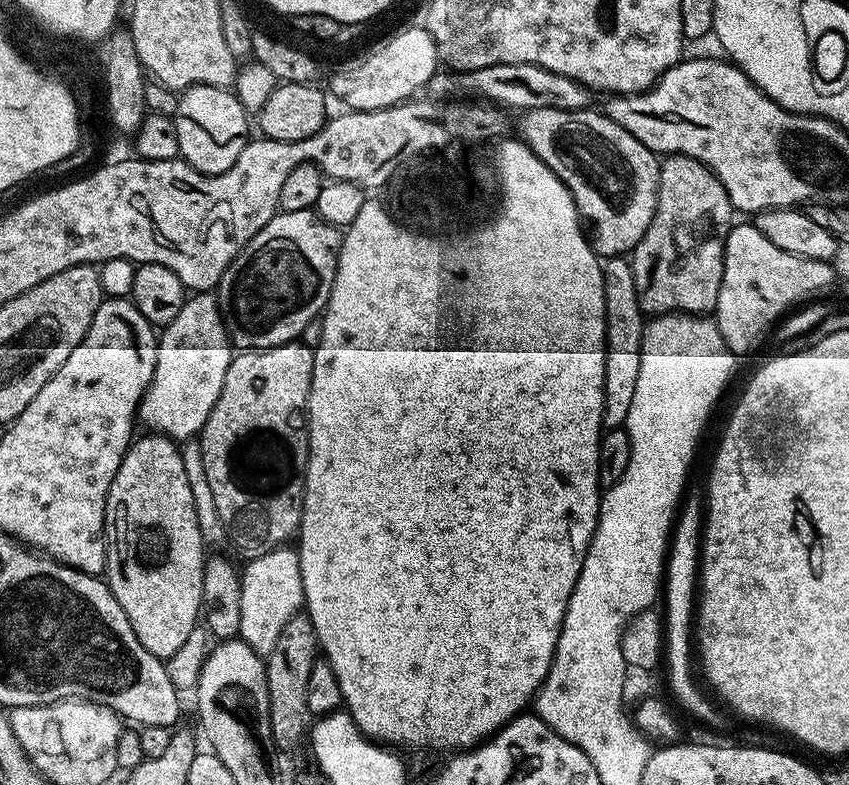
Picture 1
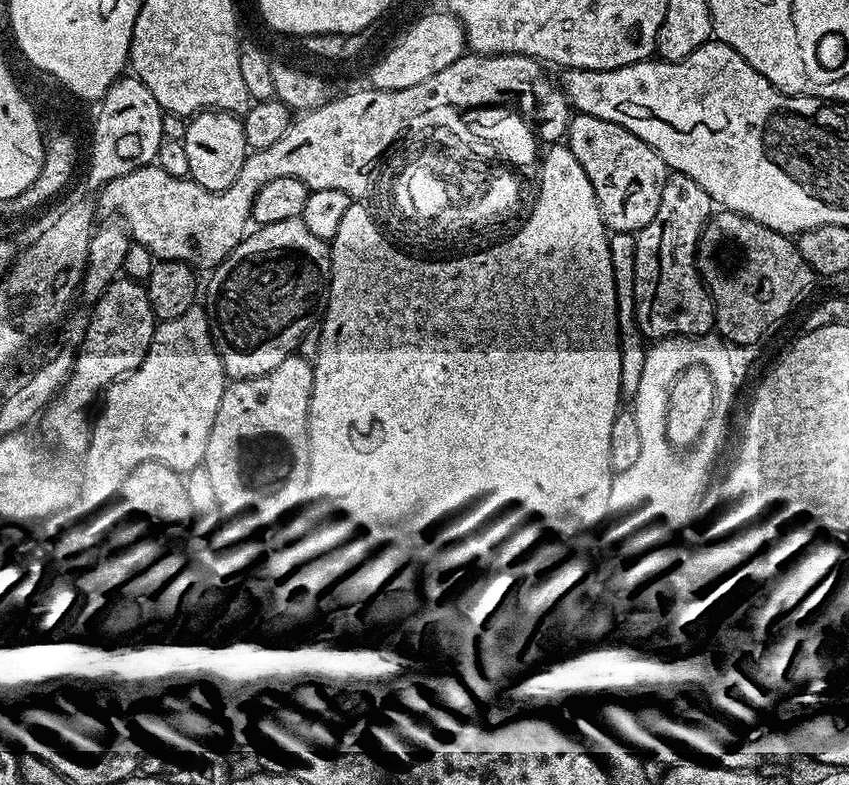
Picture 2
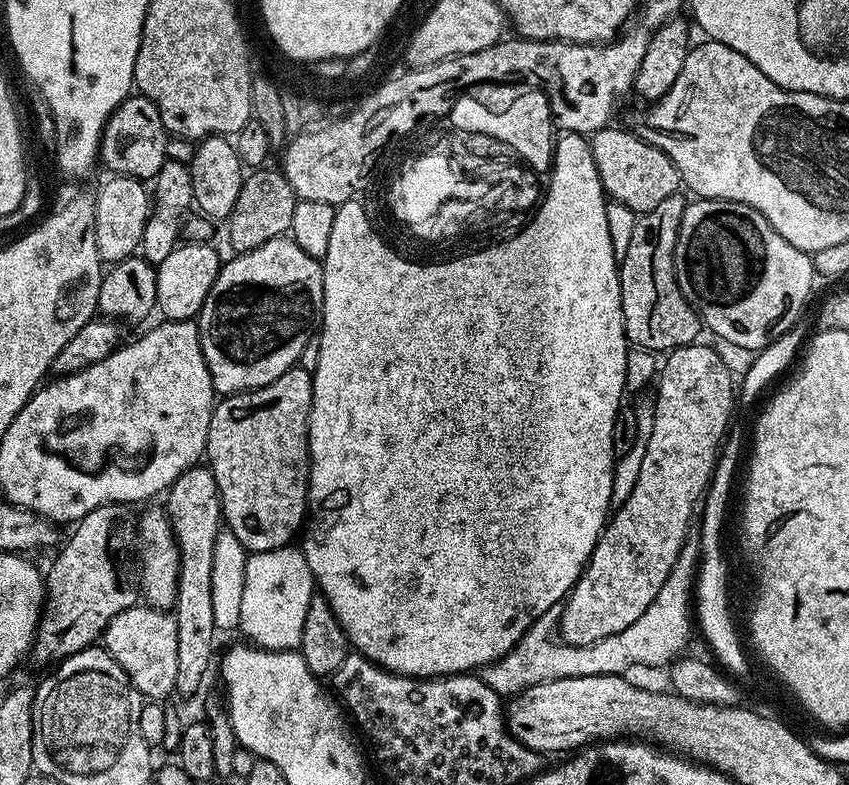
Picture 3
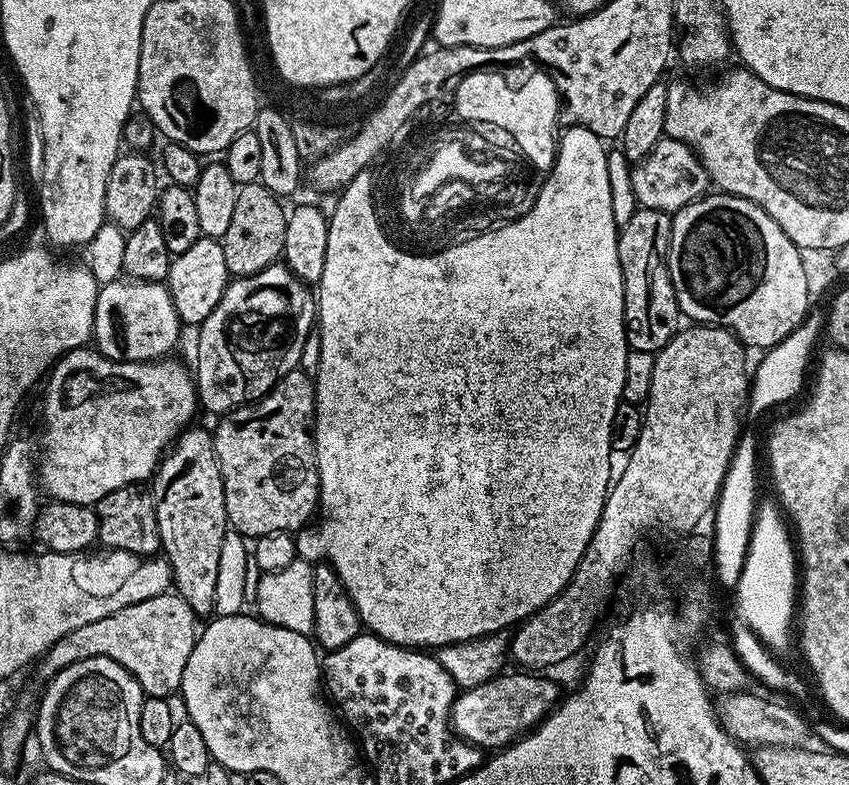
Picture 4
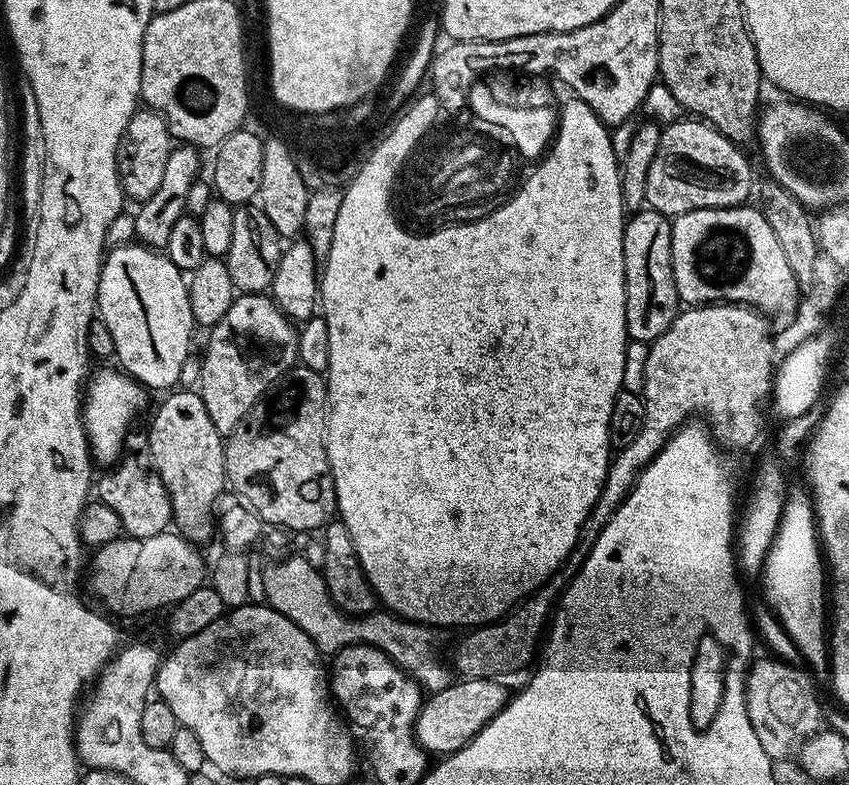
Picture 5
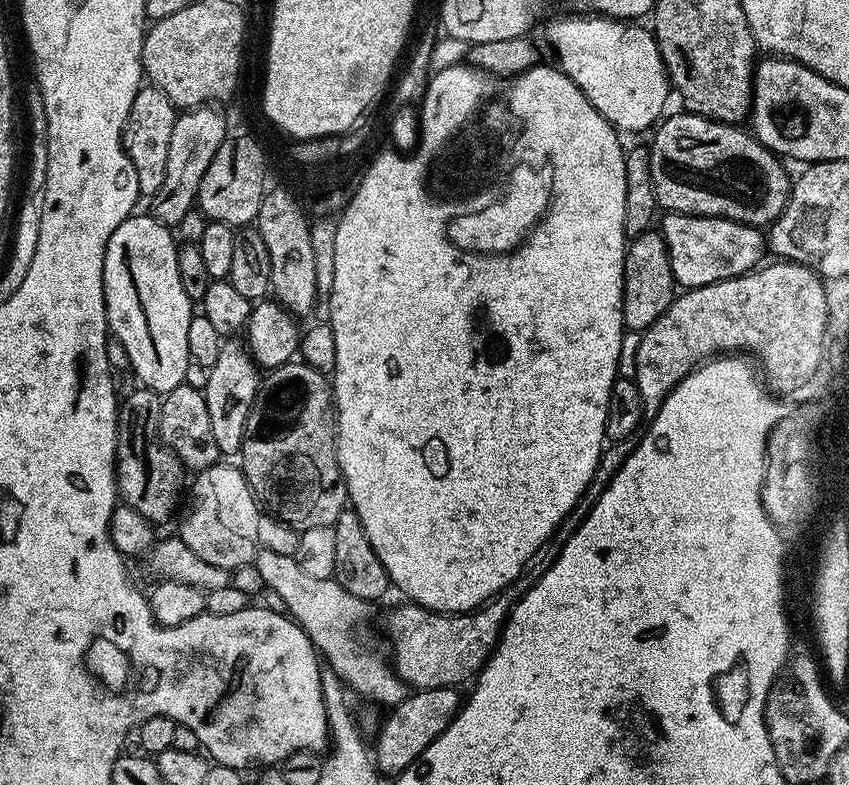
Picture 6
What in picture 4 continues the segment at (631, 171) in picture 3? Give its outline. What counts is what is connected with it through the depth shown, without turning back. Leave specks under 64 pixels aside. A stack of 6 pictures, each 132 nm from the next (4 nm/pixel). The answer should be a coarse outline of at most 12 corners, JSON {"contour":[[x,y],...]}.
{"contour":[[659,140],[632,168],[637,205],[675,214],[709,191],[689,144]]}

